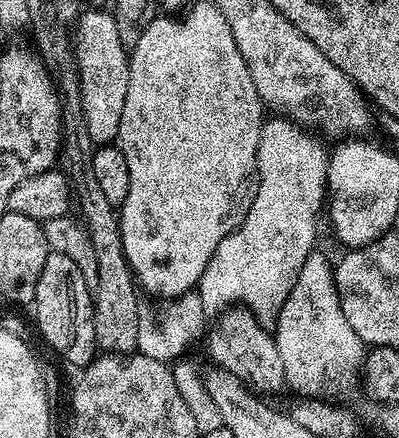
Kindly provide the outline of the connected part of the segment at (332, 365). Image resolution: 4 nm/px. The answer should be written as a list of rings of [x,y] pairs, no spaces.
[[[321,249],[311,252],[307,261],[303,261],[303,269],[299,269],[299,277],[287,301],[283,301],[283,309],[275,324],[275,338],[279,357],[283,361],[285,382],[288,390],[298,395],[320,396],[325,383],[330,383],[333,387],[347,386],[356,375],[358,378],[367,354],[367,344],[361,340],[359,333],[355,333],[355,329],[351,329],[347,317],[343,317],[343,309],[339,305],[337,296],[337,286],[333,283],[333,268],[331,259],[329,263],[328,257],[321,252]]]

